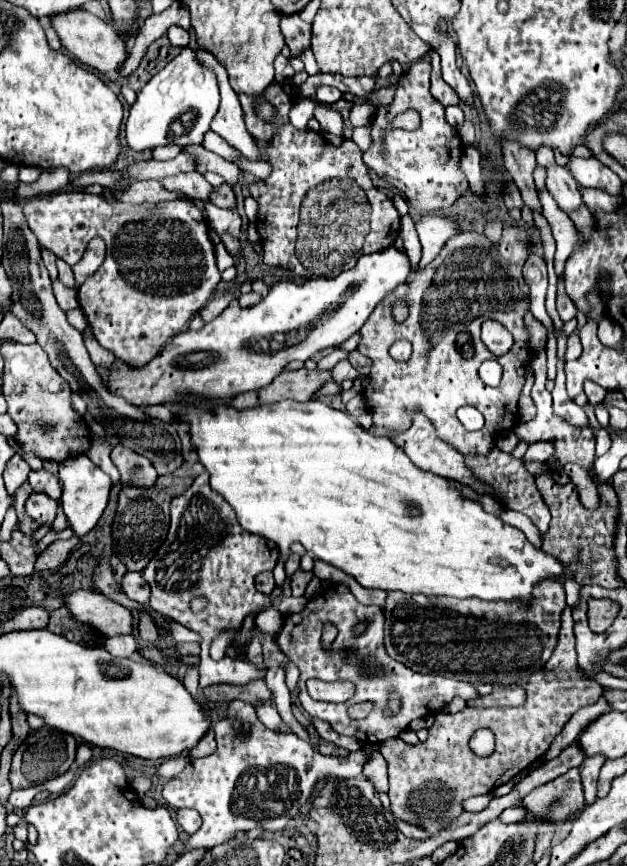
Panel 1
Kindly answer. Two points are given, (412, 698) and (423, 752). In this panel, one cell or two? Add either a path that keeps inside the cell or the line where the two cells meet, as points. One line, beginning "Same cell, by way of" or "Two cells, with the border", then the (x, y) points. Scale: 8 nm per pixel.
Two cells, with the border (435, 716), (438, 712), (447, 710)

